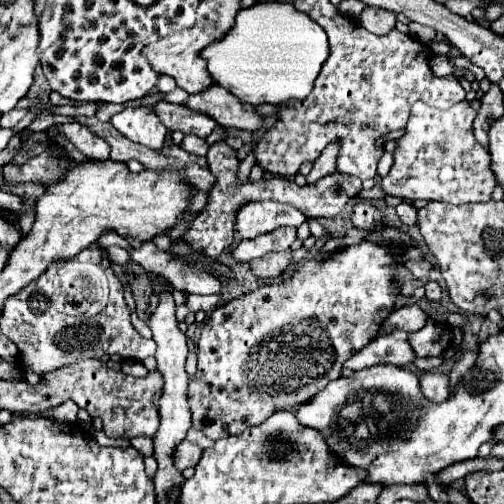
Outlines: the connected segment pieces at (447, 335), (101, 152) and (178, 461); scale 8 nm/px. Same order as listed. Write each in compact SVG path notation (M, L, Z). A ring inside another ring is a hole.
M428 320L422 330L408 334L408 342L416 356L442 356L444 350L452 344L452 330Z
M72 122L72 124L60 124L58 126L60 132L64 132L70 142L76 144L76 148L86 154L88 158L94 158L94 160L106 160L110 156L110 146L106 142L102 142L102 138L94 136L88 128Z
M184 440L184 442L178 446L178 450L176 450L174 464L176 464L178 470L186 470L186 468L190 468L190 466L196 466L198 460L200 460L200 456L202 456L202 448L200 448L198 444L194 444L194 442Z

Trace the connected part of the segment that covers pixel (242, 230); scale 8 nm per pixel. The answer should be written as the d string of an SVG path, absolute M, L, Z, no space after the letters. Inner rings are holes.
M256 200L244 204L236 214L236 232L242 238L256 238L278 228L298 228L306 222L306 216L290 206L276 200Z

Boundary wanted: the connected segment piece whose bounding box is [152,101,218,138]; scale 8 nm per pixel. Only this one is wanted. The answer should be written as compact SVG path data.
M160 101L152 108L170 132L180 130L184 134L196 134L200 138L206 138L218 126L212 118L194 112L182 104Z

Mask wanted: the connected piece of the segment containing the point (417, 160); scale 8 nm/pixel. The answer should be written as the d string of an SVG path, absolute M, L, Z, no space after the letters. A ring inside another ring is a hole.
M466 100L448 110L416 102L410 112L406 134L398 140L394 166L390 174L382 178L382 188L386 194L402 200L442 200L452 204L488 202L498 184L490 170L488 150L480 146L472 134L474 118L476 112Z

